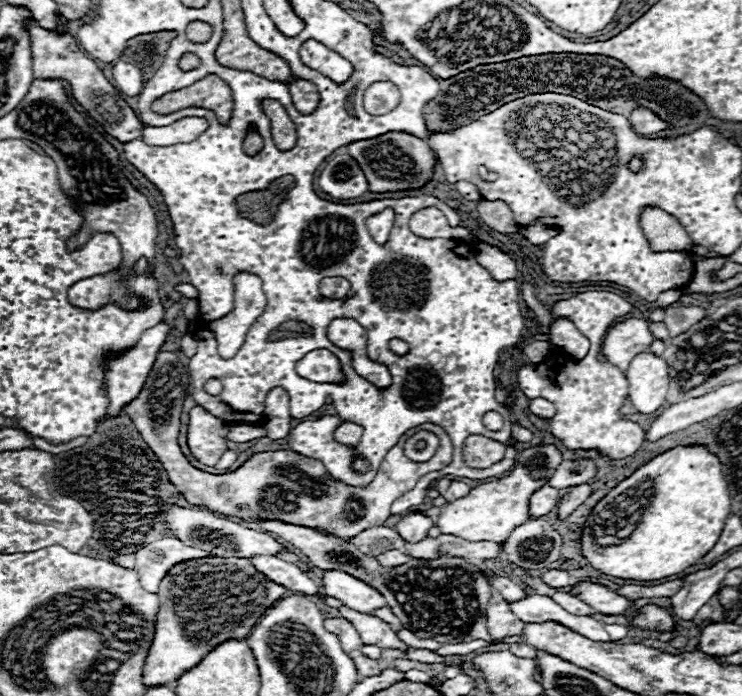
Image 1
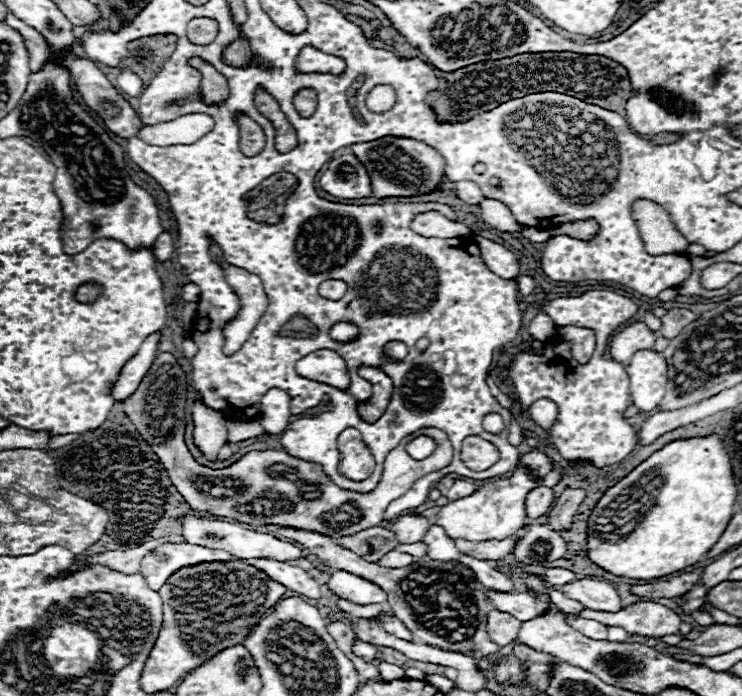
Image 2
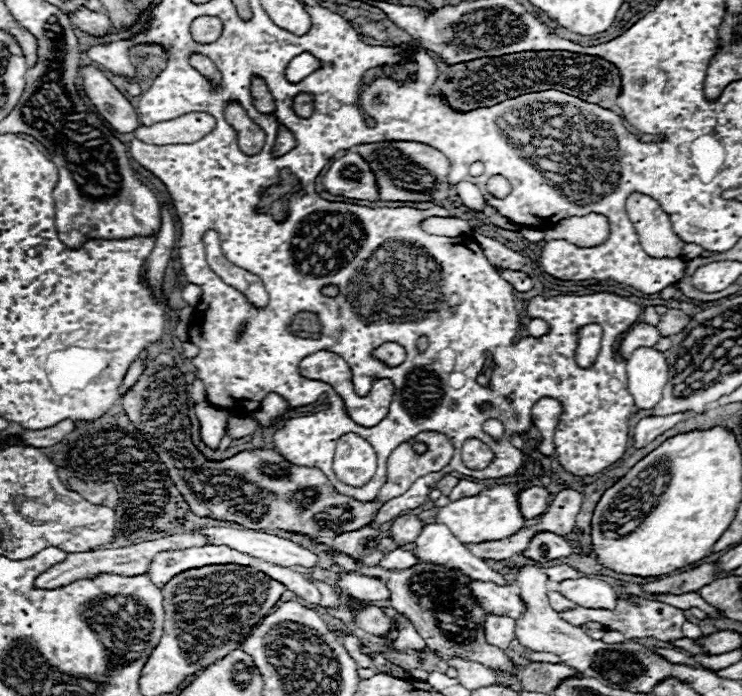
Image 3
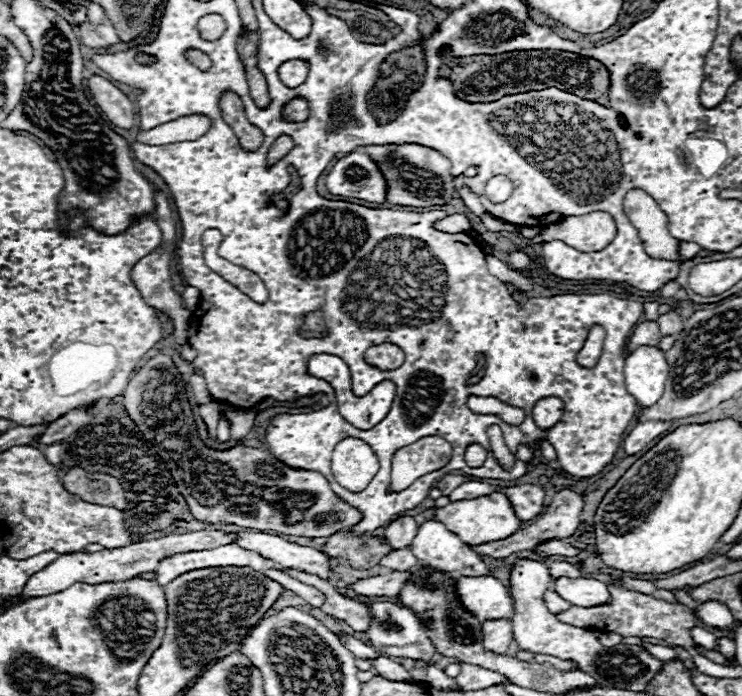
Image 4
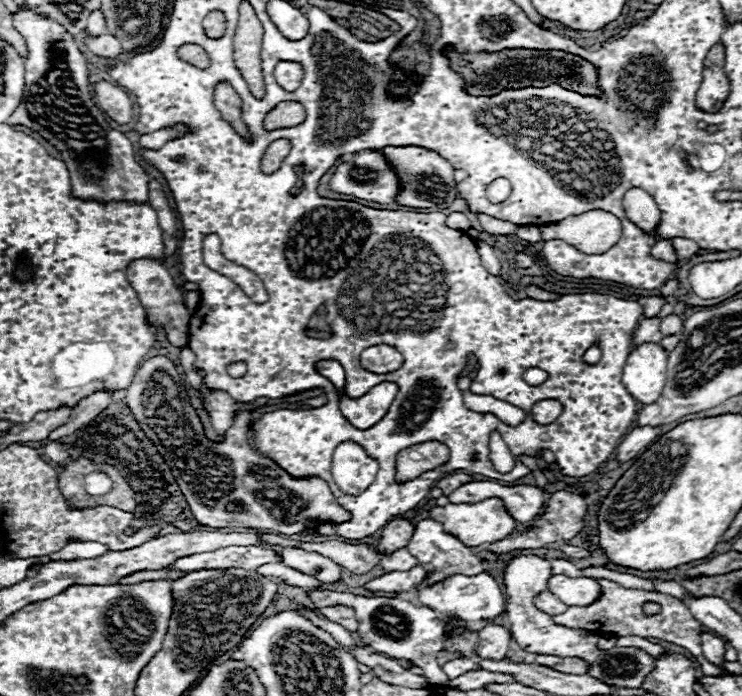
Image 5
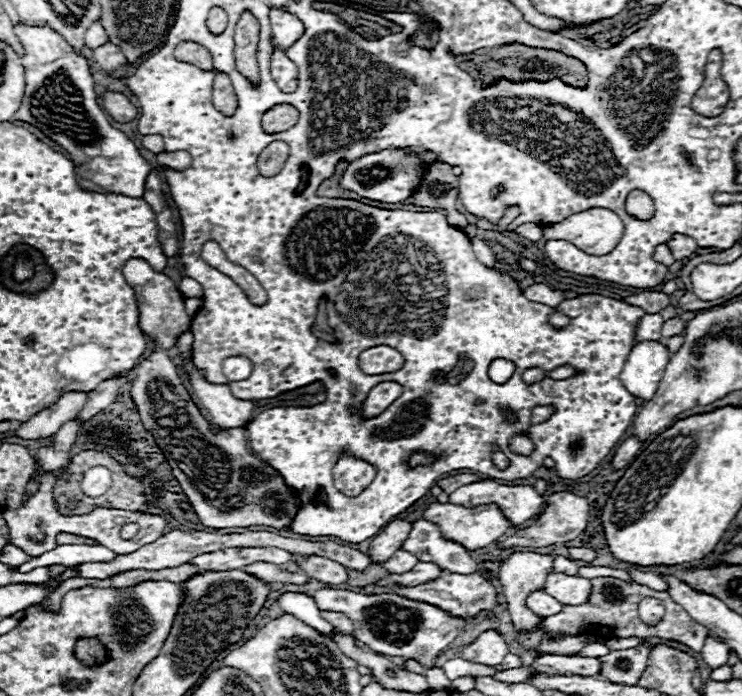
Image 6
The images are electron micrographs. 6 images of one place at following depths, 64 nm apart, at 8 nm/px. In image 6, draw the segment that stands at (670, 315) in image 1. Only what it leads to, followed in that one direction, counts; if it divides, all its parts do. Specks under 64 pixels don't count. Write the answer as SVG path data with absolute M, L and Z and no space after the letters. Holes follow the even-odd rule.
M676 316L676 318L670 318L670 320L666 320L664 324L662 324L662 336L678 336L680 332L684 330L684 322Z

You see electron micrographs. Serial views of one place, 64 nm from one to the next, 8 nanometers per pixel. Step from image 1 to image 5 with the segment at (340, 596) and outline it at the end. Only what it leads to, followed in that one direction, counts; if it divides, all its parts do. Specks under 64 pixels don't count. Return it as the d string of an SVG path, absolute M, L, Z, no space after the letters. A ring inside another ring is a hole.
M414 566L408 572L388 572L380 578L374 578L364 588L370 590L370 592L390 592L390 594L410 592L412 588L416 588L424 580L426 574L428 574L426 568Z

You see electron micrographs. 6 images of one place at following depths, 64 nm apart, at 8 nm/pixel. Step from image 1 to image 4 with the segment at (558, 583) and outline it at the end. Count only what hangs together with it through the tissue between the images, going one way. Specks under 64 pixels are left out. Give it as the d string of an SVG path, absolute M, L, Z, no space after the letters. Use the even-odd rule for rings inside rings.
M552 562L550 568L548 568L550 576L556 580L558 576L582 576L582 572L578 568L574 568L572 564L568 562Z

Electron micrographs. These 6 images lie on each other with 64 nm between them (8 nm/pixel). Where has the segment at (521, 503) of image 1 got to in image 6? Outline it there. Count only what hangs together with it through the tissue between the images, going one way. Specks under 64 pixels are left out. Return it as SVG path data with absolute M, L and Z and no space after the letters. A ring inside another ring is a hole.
M434 502L424 510L424 518L434 520L434 524L442 528L442 536L450 536L450 540L458 540L464 548L470 548L470 550L484 548L496 542L500 536L506 534L508 528L512 528L512 522L502 514L502 510L496 504L482 504L482 506L466 508L466 506L458 506L450 502L448 504Z

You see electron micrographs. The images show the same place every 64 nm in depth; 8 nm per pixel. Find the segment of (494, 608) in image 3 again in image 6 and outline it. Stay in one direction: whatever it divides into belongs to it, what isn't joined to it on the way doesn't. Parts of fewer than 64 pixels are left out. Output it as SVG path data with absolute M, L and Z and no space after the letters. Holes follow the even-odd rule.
M444 574L442 578L436 578L432 582L414 586L414 588L402 588L394 586L394 592L398 596L416 600L416 602L426 602L432 606L442 608L450 616L460 616L460 618L476 618L478 612L482 610L492 610L498 604L498 592L492 586L490 580L486 580L480 574Z

